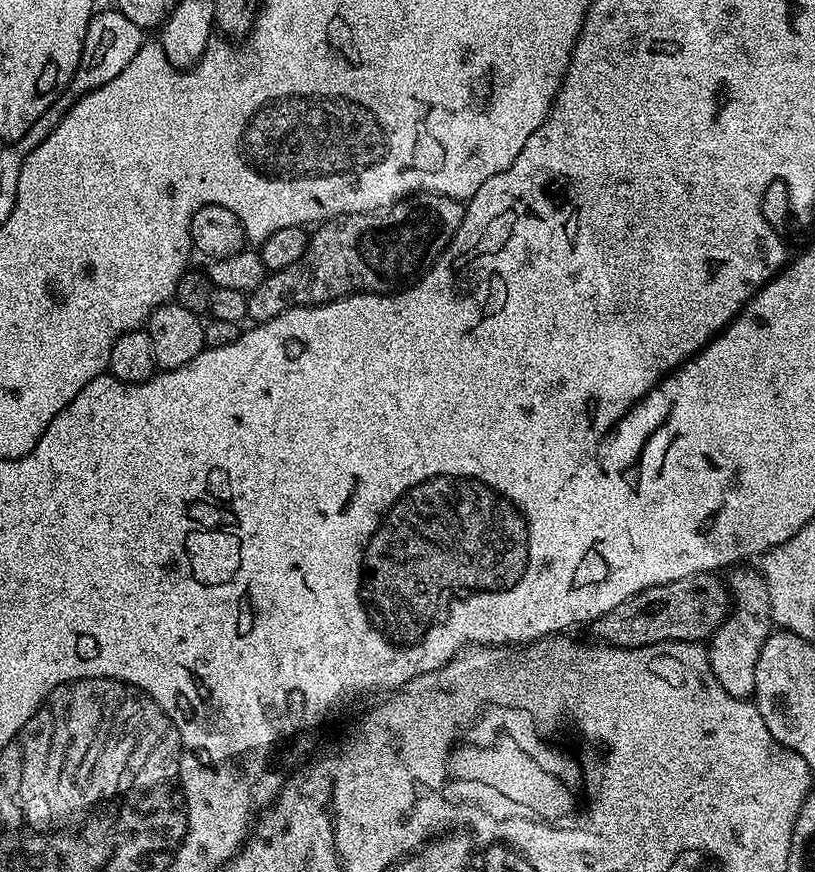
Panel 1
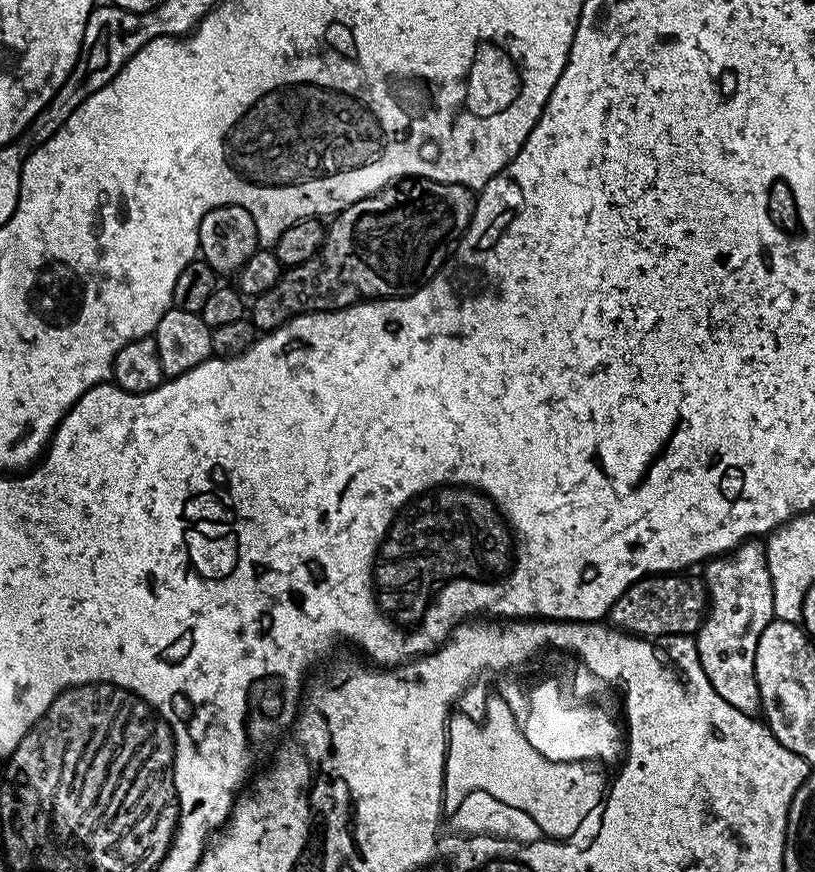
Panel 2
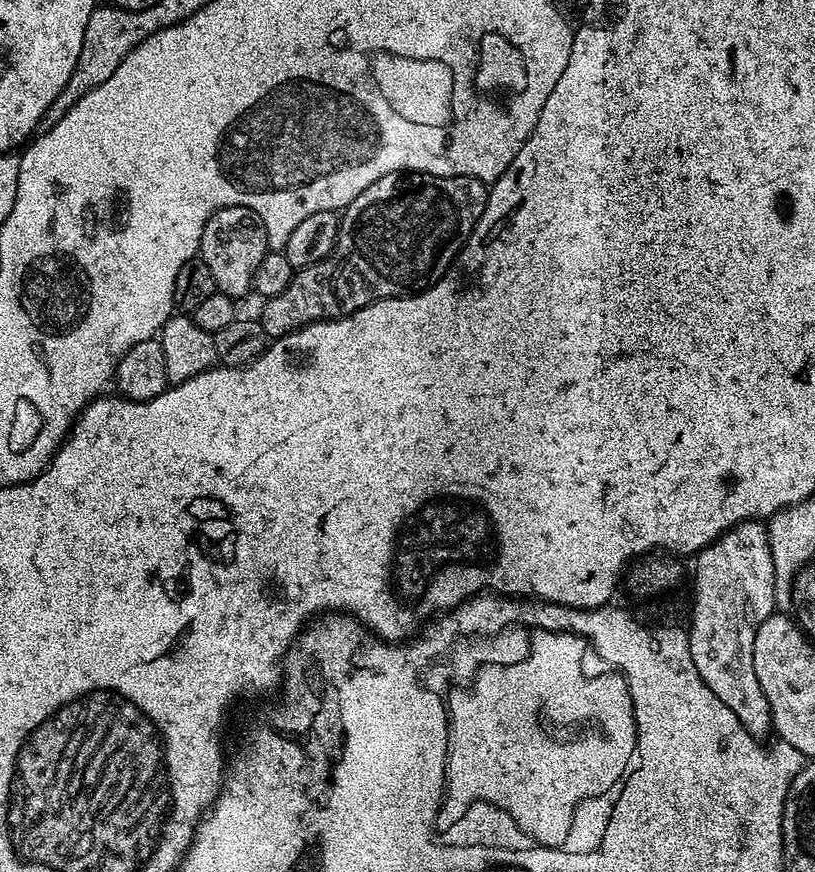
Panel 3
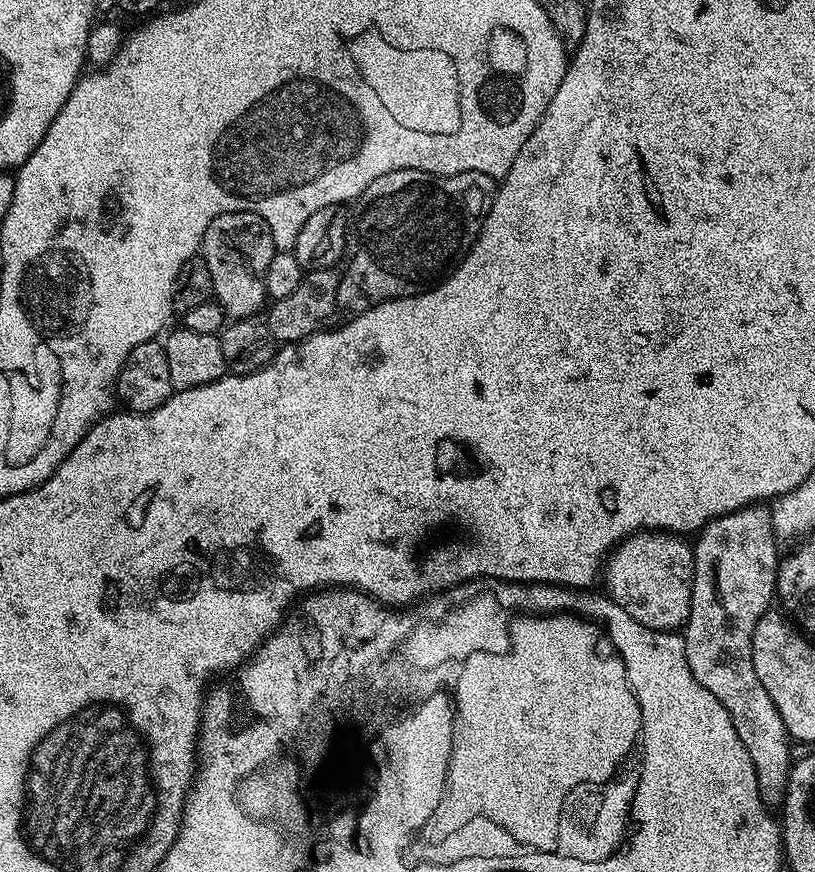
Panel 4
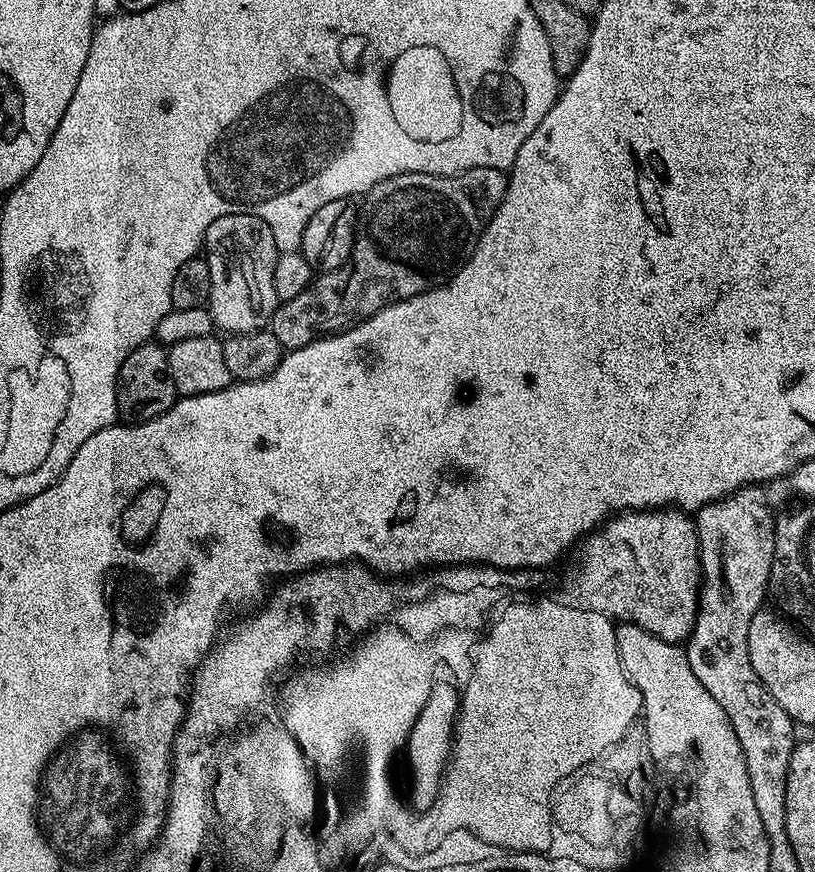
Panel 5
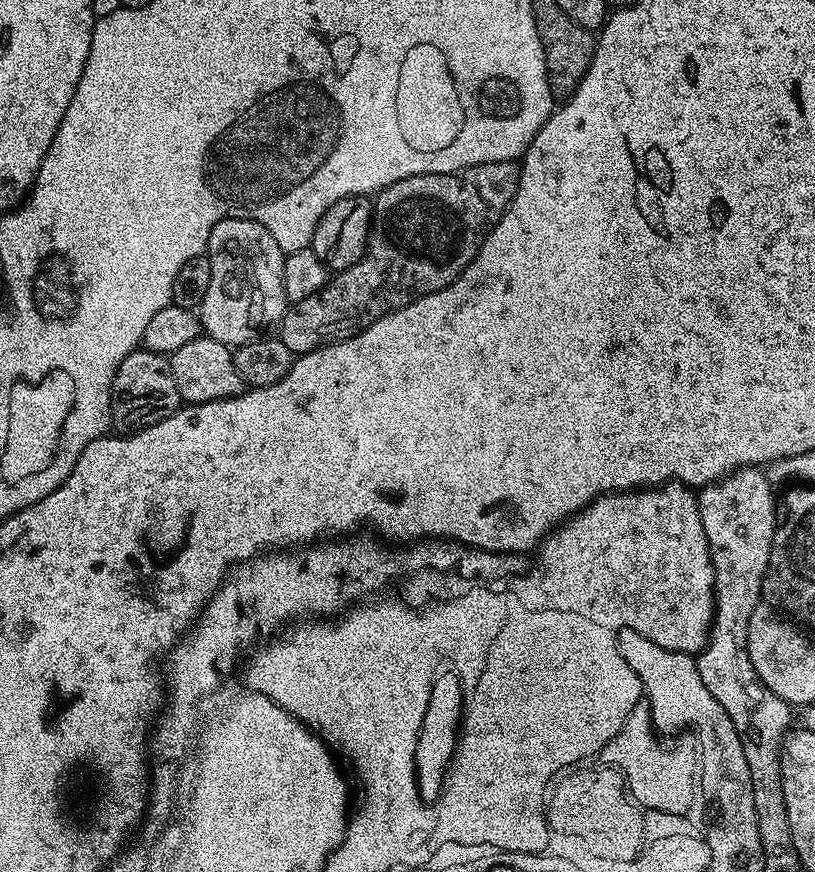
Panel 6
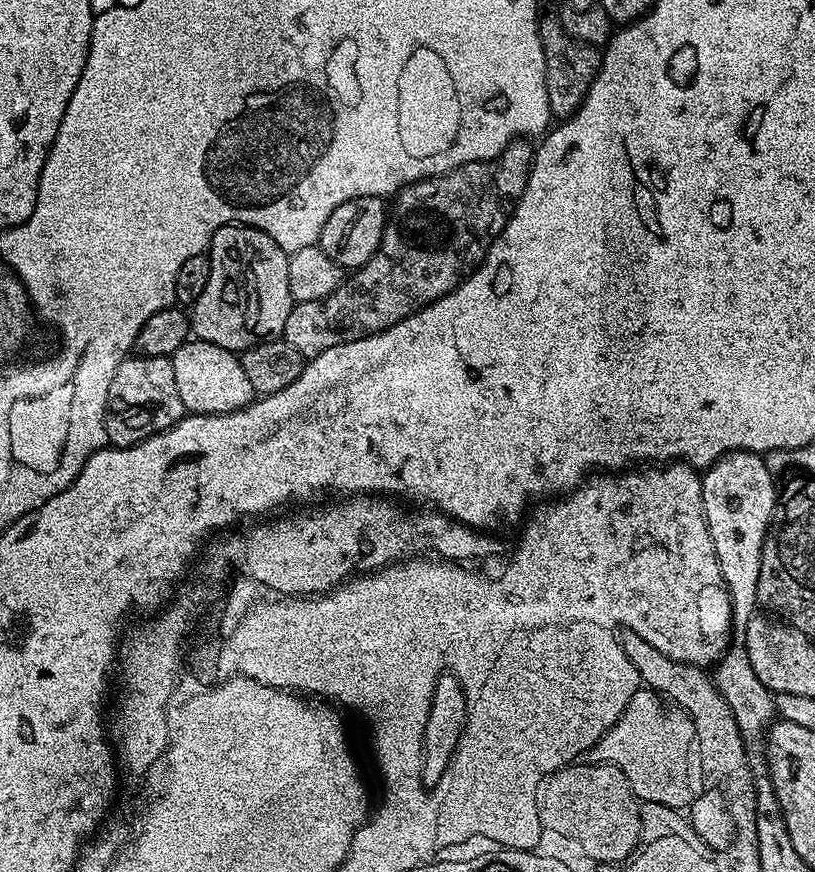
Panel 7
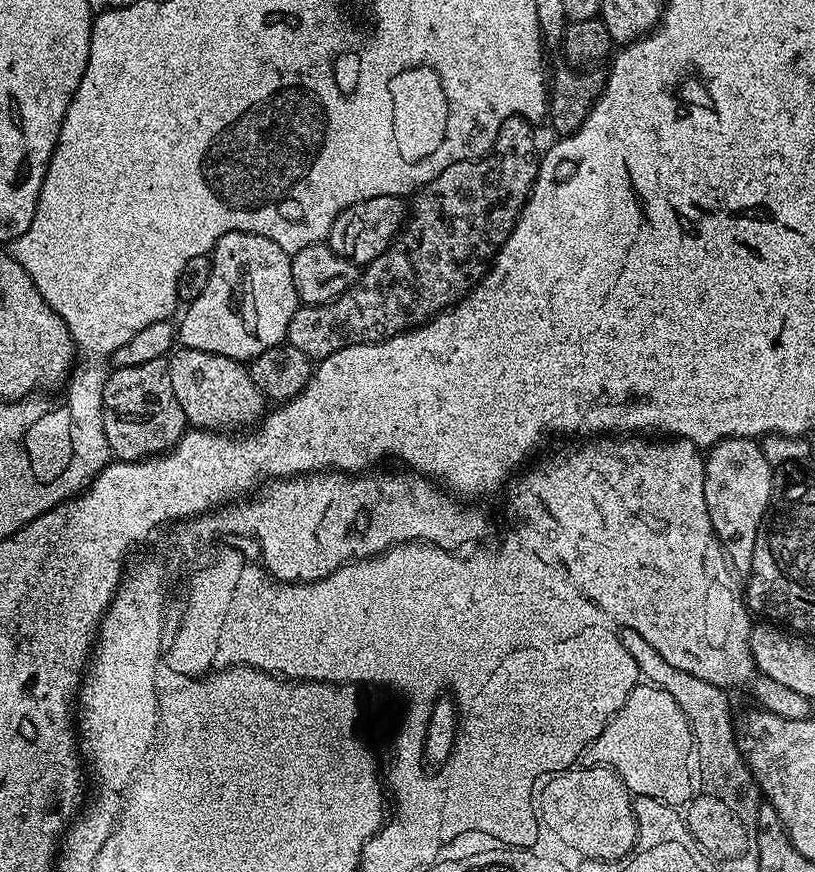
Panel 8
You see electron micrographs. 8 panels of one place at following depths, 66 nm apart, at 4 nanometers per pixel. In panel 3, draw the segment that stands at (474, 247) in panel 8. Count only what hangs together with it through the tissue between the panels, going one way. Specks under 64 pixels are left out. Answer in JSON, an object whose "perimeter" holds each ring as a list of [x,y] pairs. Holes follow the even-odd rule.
{"perimeter":[[[395,172],[378,178],[343,209],[334,250],[322,262],[299,269],[282,294],[269,296],[258,313],[269,338],[297,332],[308,324],[341,320],[379,300],[426,292],[448,272],[456,255],[472,235],[488,201],[489,185],[477,176],[431,176],[425,172]]]}

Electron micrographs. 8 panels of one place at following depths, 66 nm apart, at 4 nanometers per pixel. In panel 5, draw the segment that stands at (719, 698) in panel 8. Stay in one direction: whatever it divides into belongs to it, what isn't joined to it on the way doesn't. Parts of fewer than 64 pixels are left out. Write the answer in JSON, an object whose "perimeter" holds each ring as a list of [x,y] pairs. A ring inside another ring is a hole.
{"perimeter":[[[621,623],[616,629],[620,654],[624,657],[624,668],[628,677],[638,686],[642,694],[642,719],[647,723],[647,736],[652,738],[651,749],[658,756],[668,756],[676,752],[684,752],[684,748],[696,744],[702,750],[702,770],[700,771],[700,828],[762,828],[762,818],[758,818],[758,809],[754,806],[754,790],[750,790],[750,774],[746,774],[746,758],[742,754],[742,746],[738,742],[738,734],[734,734],[734,726],[730,726],[730,718],[726,718],[726,710],[710,698],[706,686],[694,678],[694,670],[690,670],[690,658],[680,644],[671,644],[637,624]]]}

